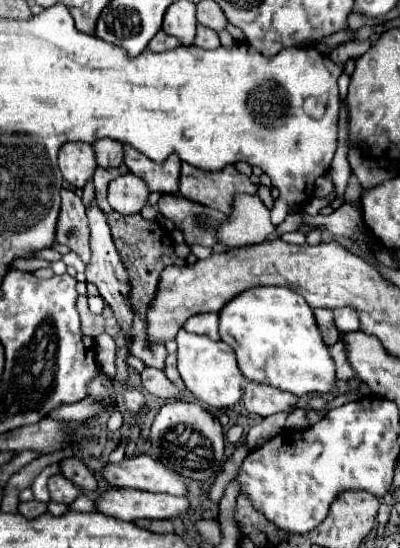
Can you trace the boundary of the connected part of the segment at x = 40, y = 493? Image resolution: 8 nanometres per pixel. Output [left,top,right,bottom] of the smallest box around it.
[32,464,58,502]

